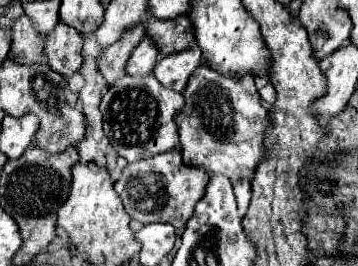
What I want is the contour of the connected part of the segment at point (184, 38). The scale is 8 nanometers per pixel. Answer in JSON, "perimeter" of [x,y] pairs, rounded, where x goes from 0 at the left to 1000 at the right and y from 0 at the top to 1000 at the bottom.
{"perimeter":[[[522,60],[483,68],[483,75],[439,75],[416,68],[411,83],[411,135],[433,158],[450,211],[517,188],[539,173],[539,98]]]}

